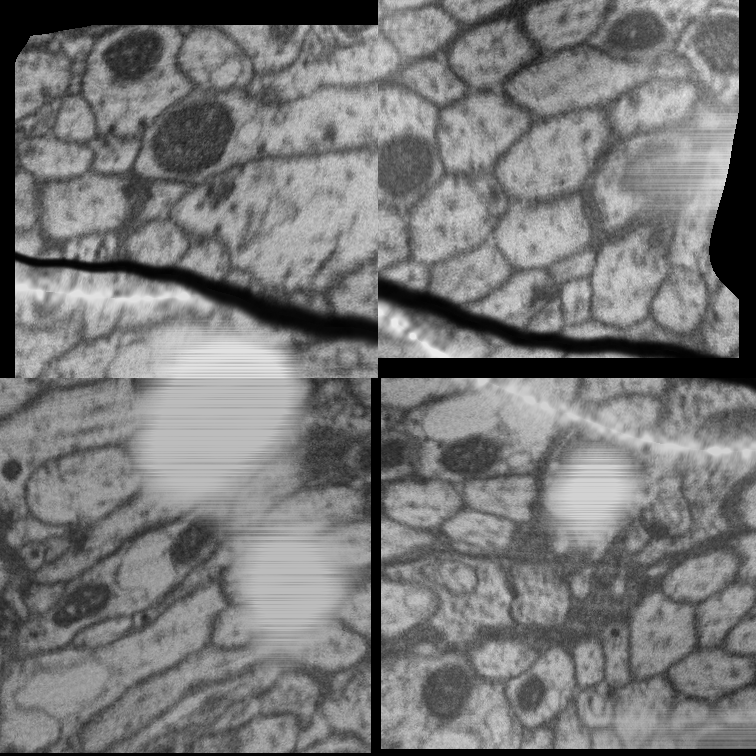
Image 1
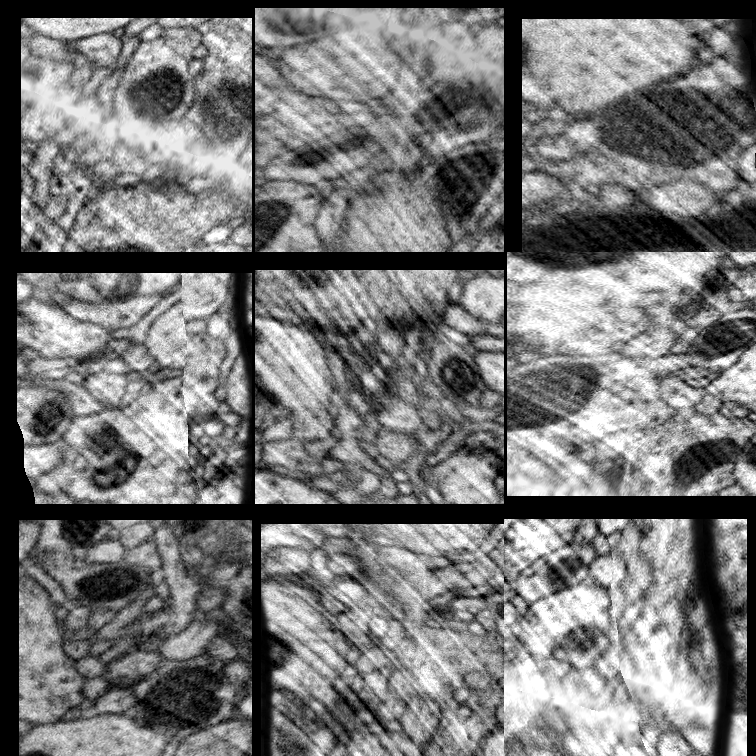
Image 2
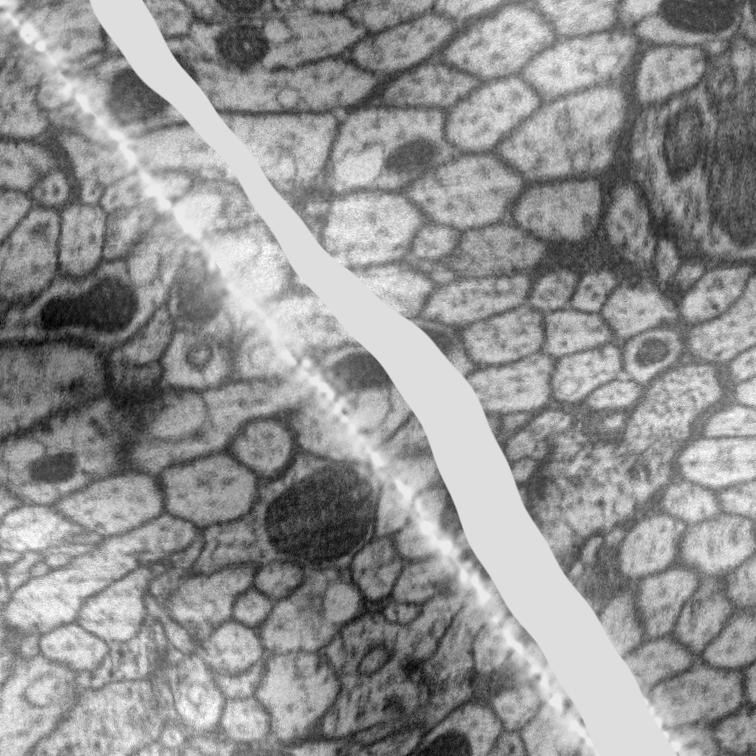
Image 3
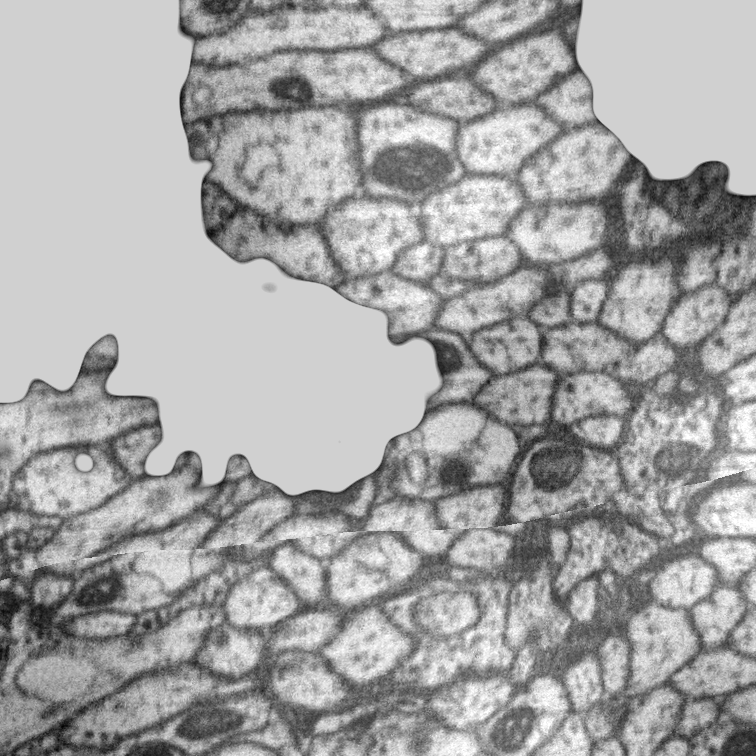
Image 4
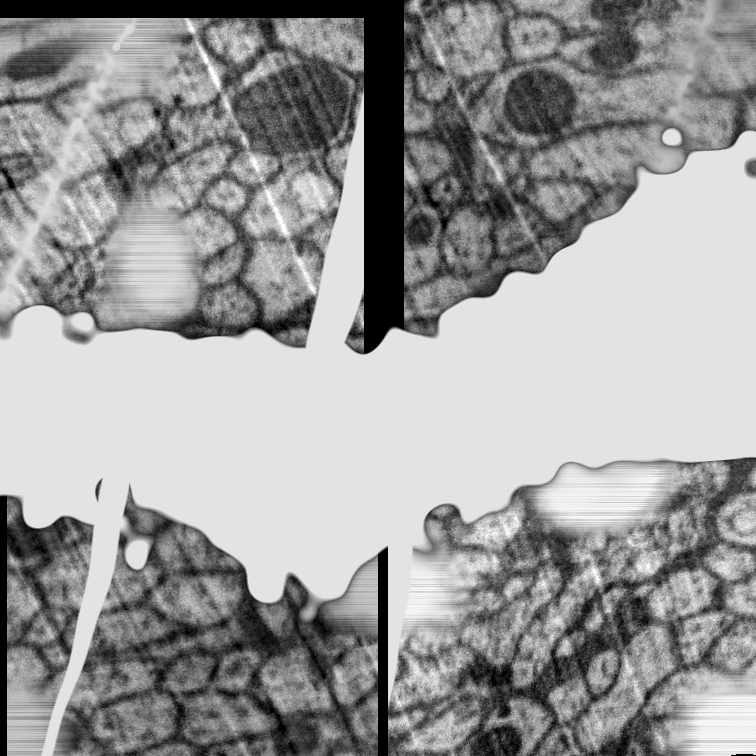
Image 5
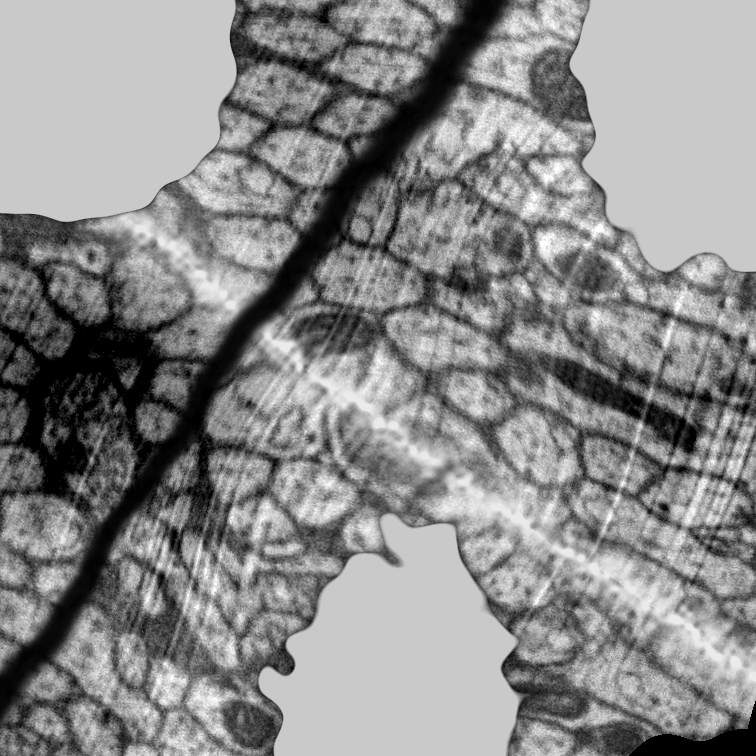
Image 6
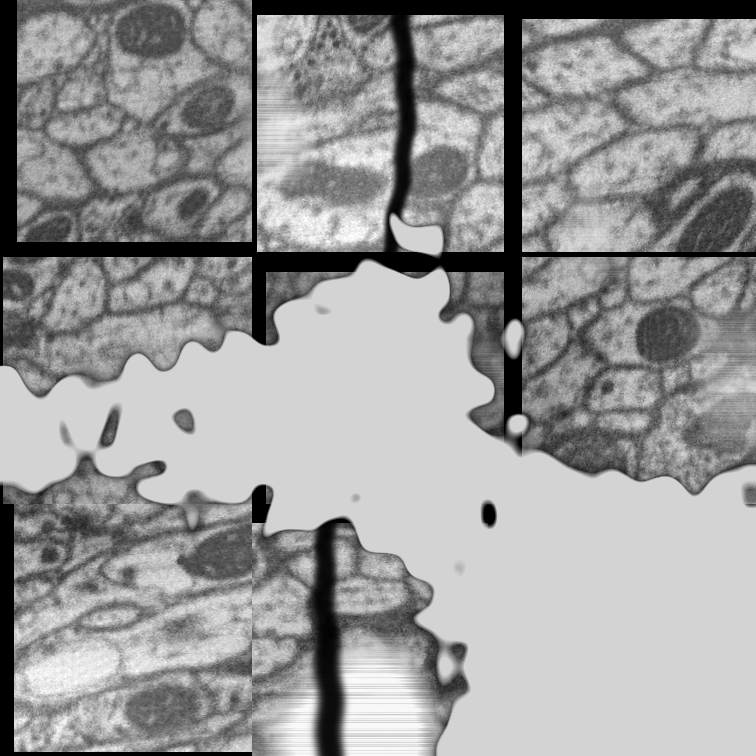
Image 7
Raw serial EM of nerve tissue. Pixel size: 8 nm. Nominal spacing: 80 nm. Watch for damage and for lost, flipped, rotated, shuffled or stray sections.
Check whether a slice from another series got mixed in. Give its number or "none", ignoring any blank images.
2

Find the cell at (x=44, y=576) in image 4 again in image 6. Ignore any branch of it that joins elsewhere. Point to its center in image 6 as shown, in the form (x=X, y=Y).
(x=749, y=611)

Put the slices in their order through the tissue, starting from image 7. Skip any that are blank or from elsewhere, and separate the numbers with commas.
7, 1, 4, 6, 5, 3

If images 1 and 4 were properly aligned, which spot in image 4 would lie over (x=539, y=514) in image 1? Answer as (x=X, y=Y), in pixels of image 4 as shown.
(x=540, y=529)

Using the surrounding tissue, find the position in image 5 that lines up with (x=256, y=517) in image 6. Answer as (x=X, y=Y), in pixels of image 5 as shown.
(x=477, y=566)

